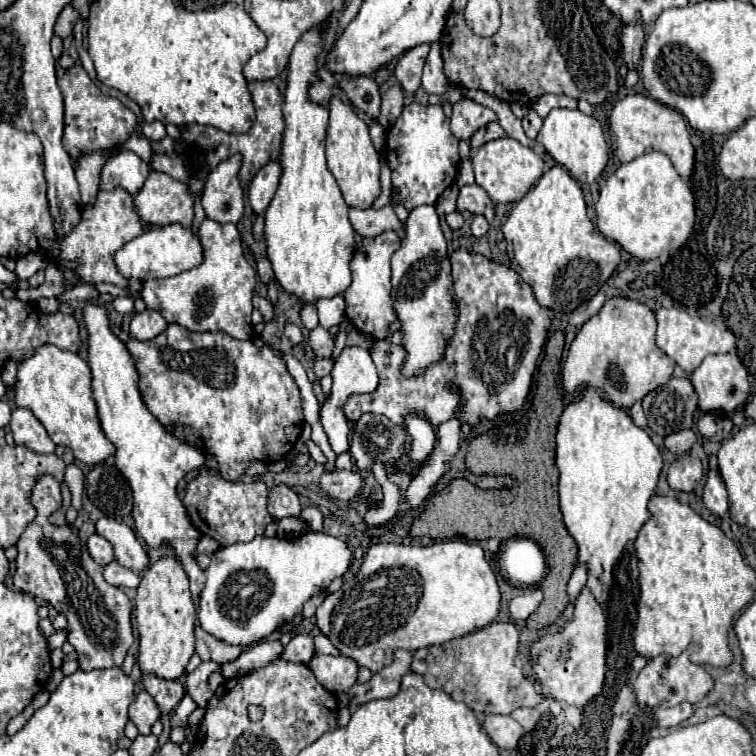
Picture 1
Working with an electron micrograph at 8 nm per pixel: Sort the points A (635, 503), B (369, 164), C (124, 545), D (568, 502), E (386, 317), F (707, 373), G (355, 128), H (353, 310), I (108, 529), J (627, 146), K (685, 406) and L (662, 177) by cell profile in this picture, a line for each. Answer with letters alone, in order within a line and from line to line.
A D
B G
C I
E H
F
J
K
L

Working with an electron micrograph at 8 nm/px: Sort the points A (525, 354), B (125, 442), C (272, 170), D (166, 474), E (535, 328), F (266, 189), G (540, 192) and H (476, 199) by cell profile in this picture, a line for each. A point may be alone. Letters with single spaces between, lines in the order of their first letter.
A E
B D
C F
G
H

